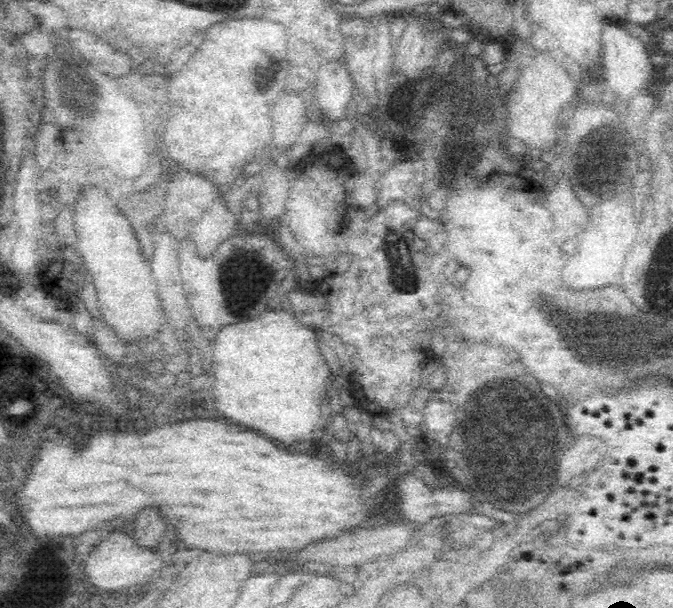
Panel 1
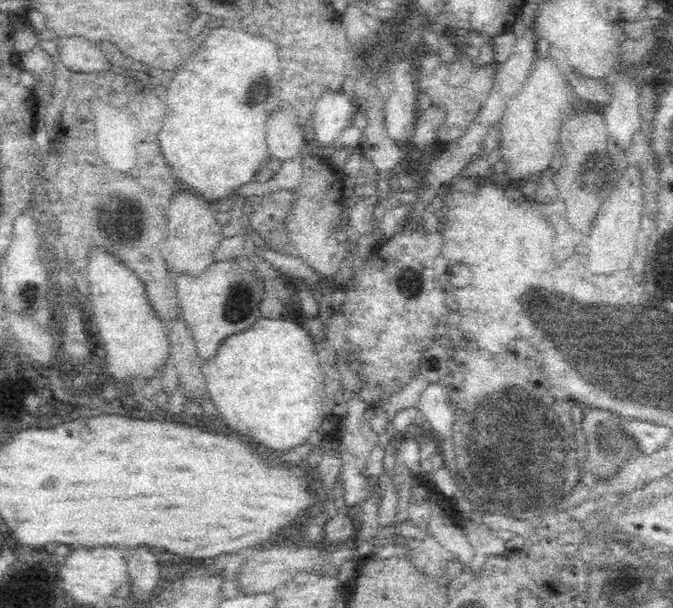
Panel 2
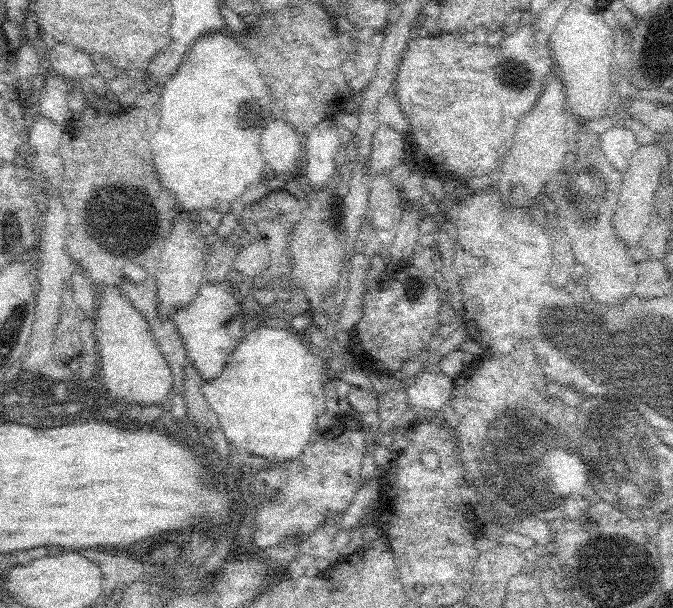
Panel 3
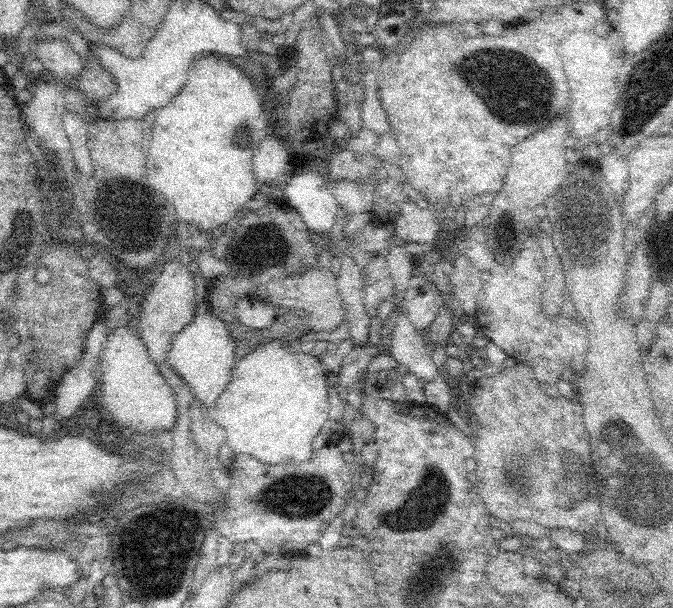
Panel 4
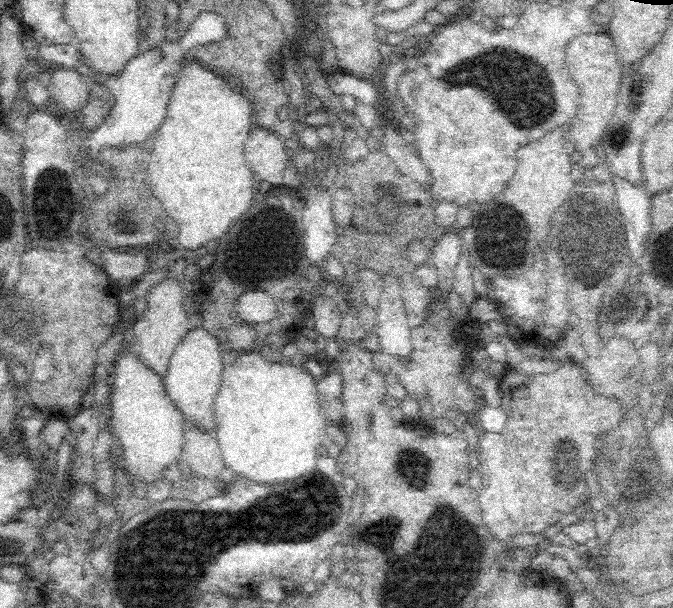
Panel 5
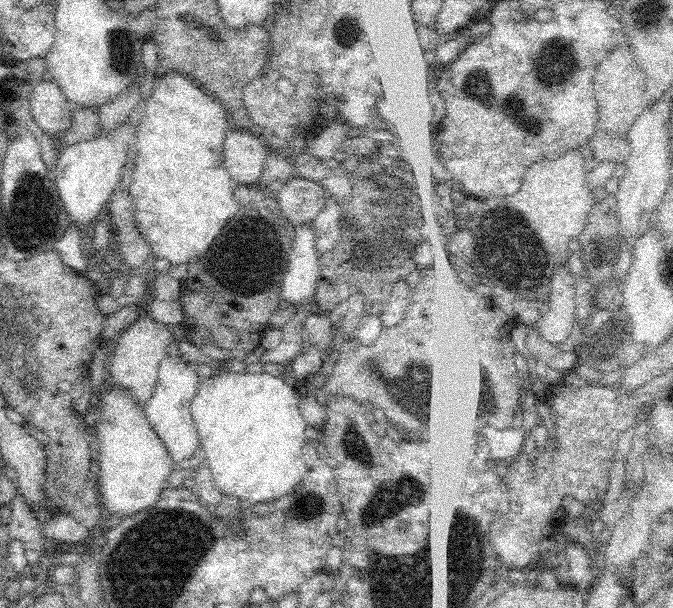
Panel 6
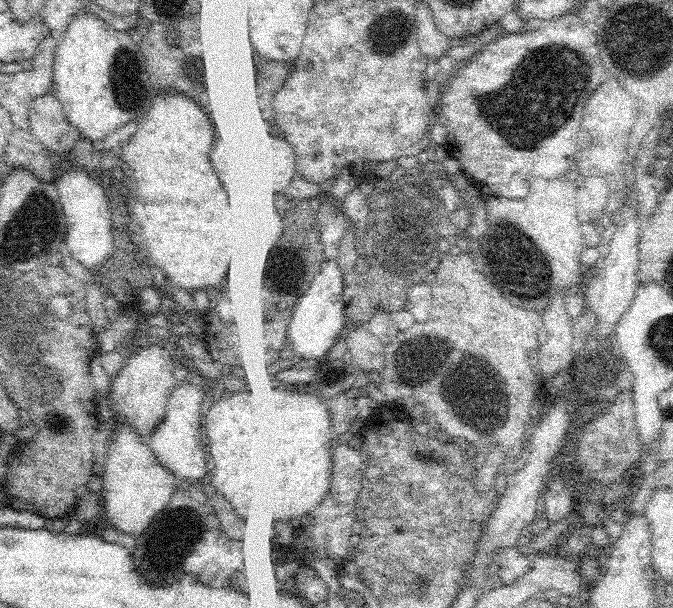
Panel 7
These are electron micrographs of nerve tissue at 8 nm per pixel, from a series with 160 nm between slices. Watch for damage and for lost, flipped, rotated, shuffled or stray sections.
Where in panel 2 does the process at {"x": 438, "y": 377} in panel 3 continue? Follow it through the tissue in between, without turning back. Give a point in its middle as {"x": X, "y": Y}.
{"x": 436, "y": 412}

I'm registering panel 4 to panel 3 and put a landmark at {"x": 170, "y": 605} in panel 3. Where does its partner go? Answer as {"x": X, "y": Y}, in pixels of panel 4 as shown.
{"x": 169, "y": 584}

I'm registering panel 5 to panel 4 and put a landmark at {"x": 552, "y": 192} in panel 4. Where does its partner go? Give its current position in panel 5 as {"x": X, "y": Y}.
{"x": 557, "y": 187}

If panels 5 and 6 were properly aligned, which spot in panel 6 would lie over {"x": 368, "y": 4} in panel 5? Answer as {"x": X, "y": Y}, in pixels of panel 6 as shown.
{"x": 350, "y": 6}

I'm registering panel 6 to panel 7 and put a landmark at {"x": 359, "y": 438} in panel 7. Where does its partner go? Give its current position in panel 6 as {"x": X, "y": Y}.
{"x": 323, "y": 446}

